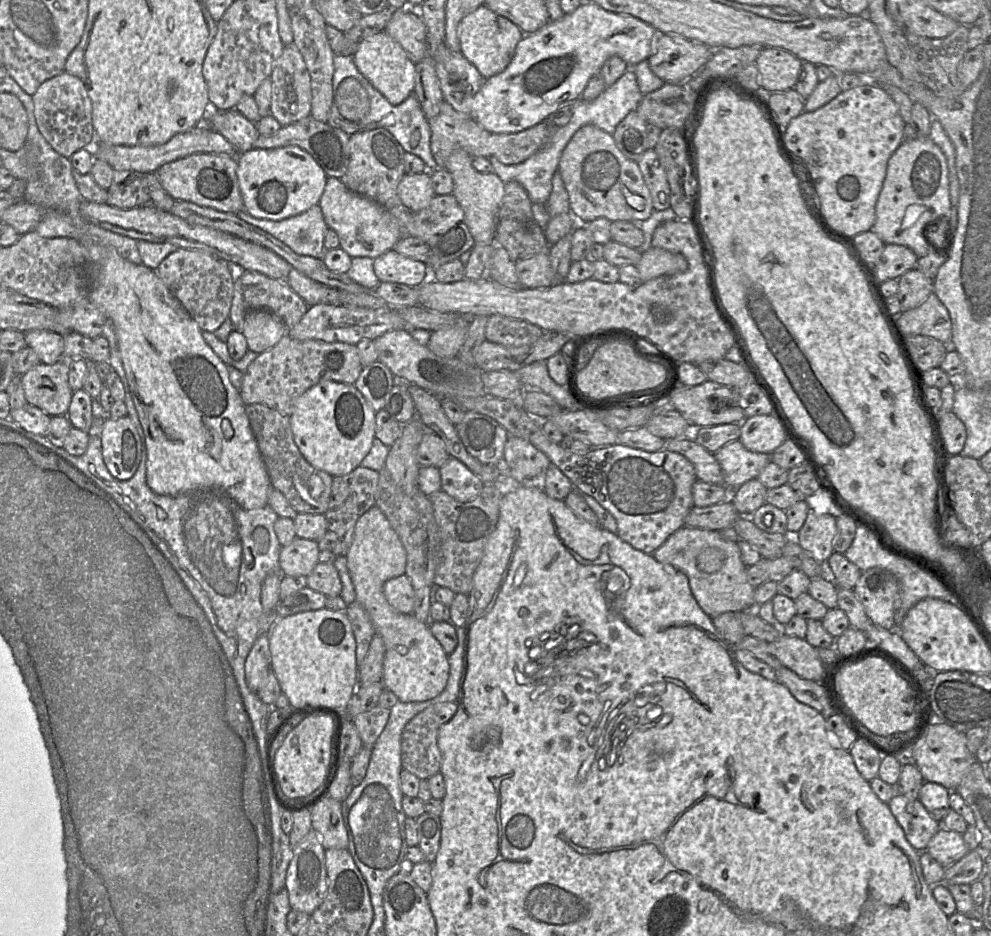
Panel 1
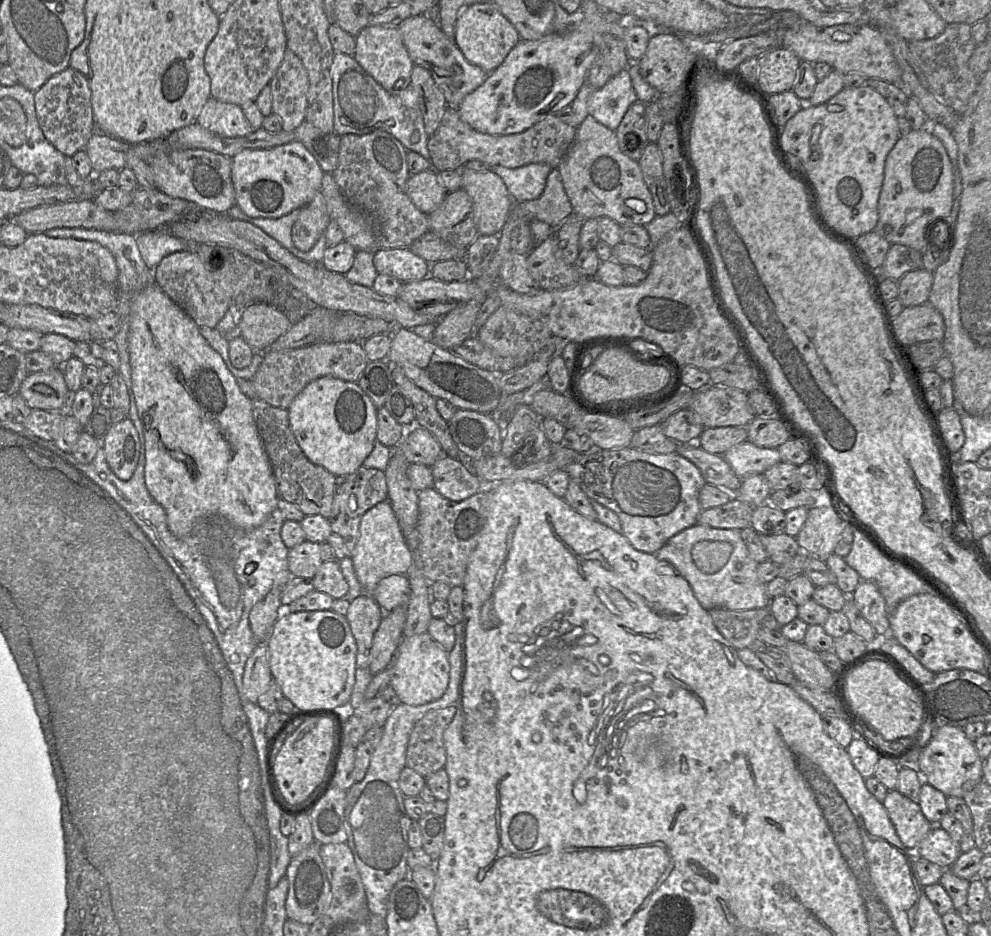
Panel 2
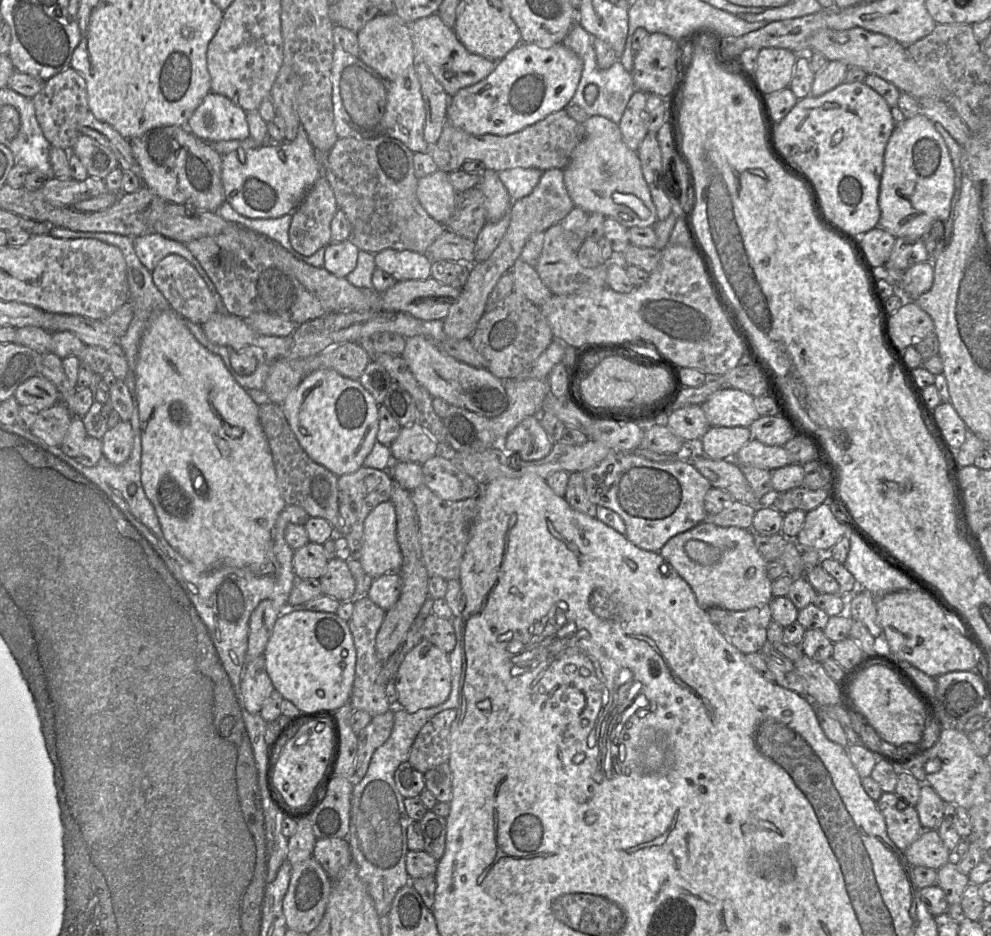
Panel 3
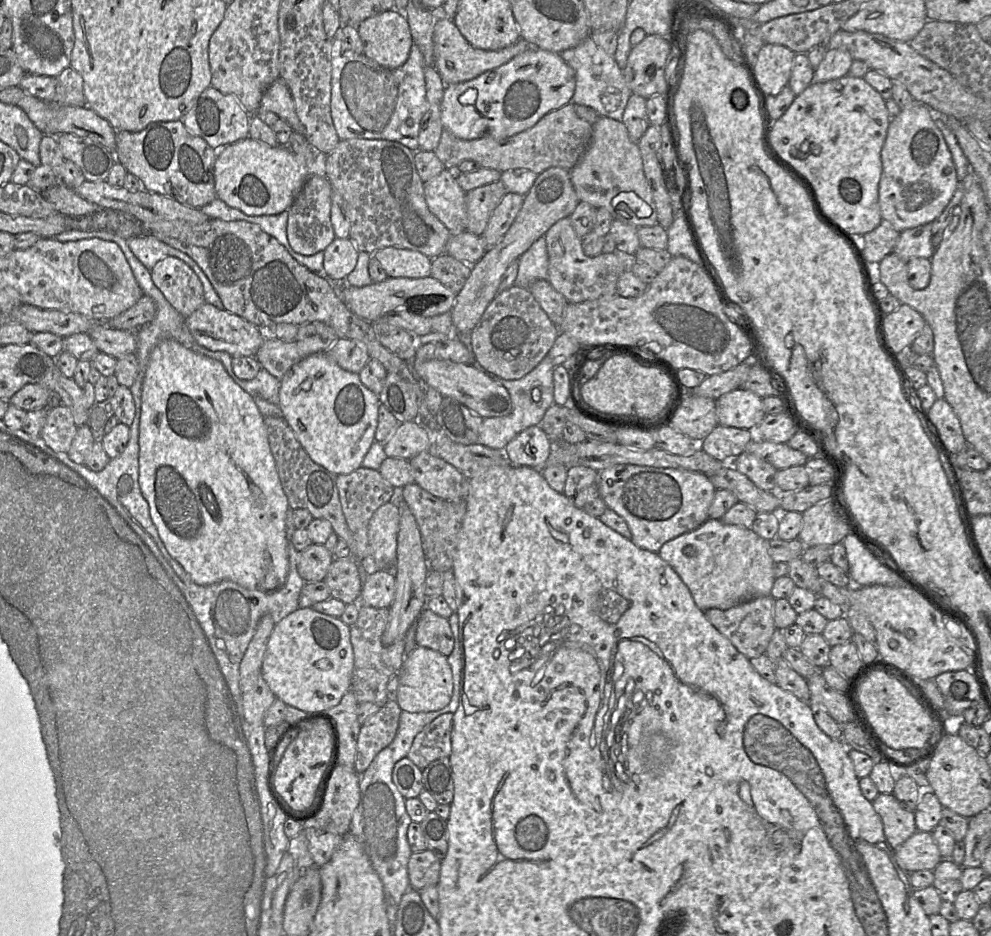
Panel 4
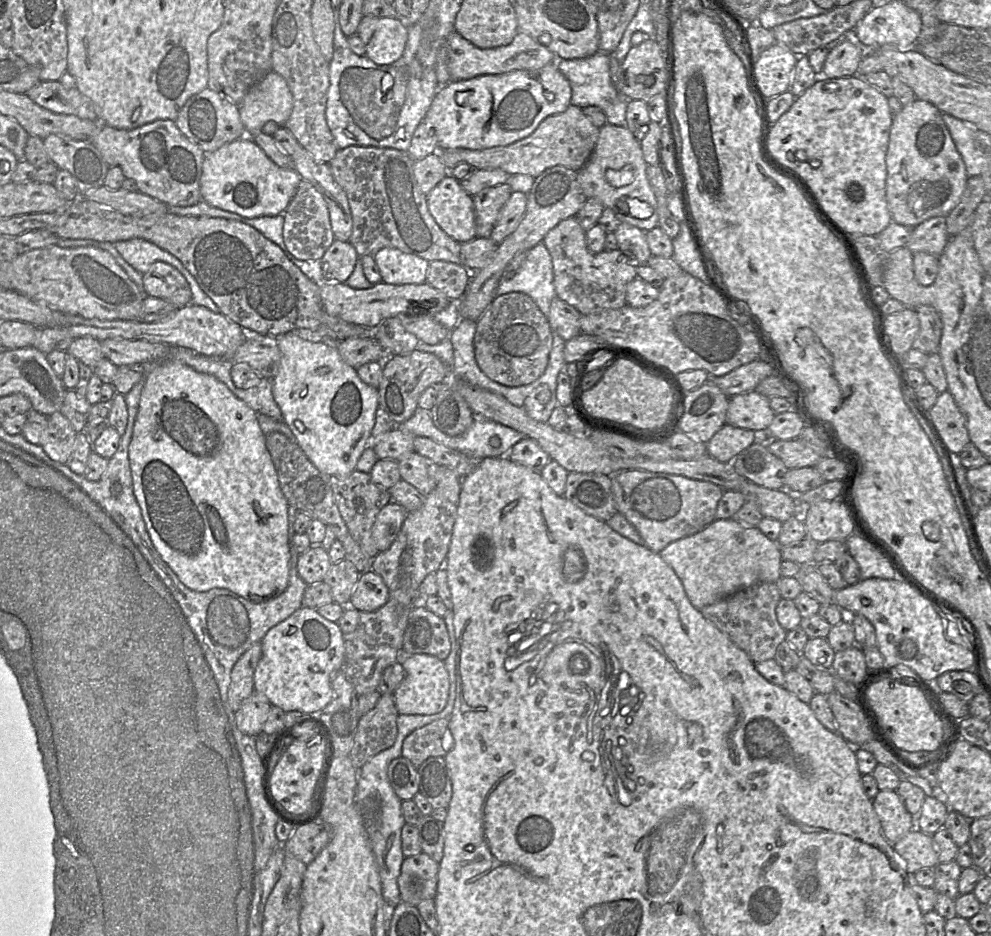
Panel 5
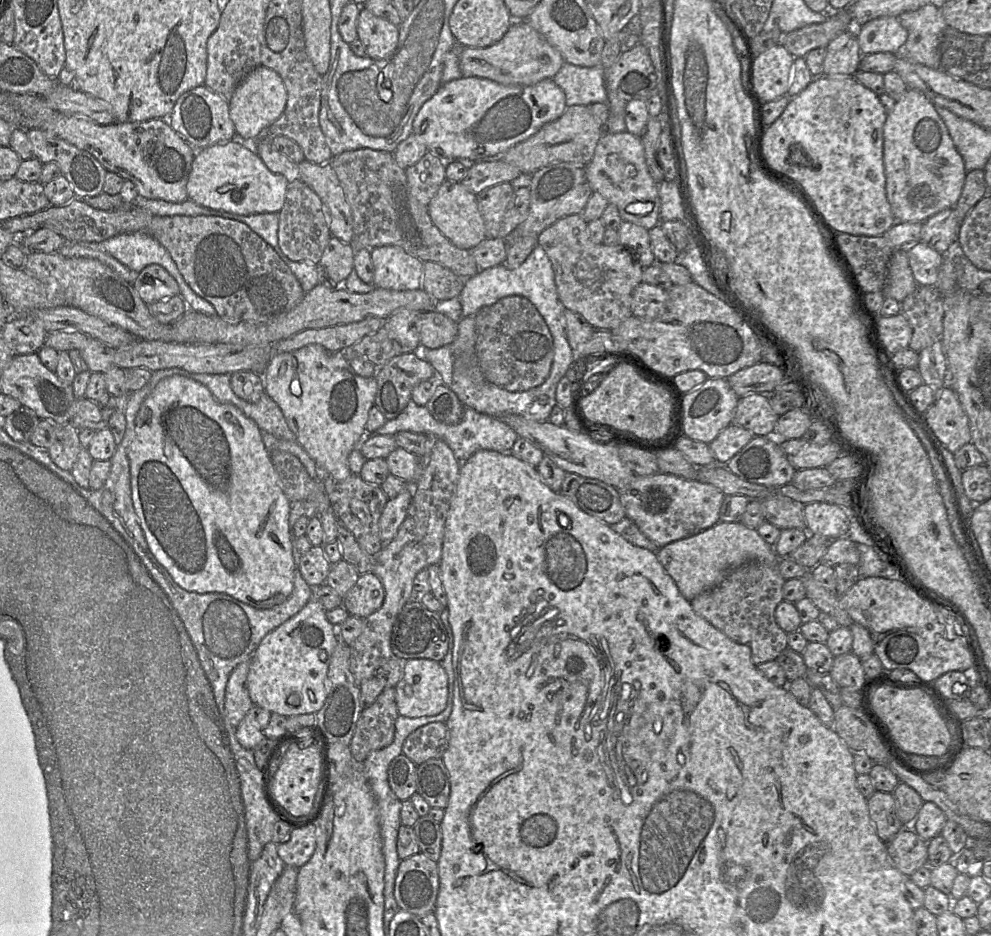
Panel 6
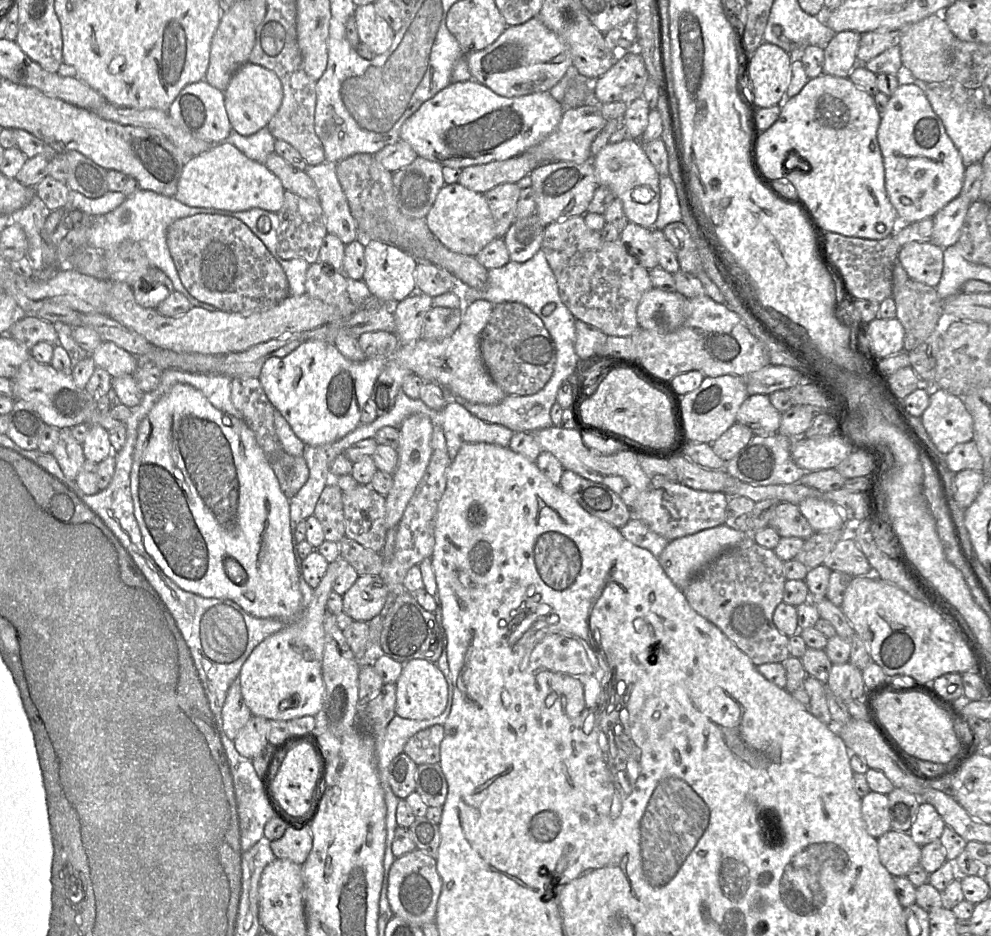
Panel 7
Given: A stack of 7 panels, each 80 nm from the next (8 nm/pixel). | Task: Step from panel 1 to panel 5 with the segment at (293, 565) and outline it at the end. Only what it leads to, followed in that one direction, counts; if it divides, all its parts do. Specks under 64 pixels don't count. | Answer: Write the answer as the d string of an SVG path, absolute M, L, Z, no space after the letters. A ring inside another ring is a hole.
M314 545L299 554L297 572L307 585L311 585L324 580L331 564L328 553L322 545Z

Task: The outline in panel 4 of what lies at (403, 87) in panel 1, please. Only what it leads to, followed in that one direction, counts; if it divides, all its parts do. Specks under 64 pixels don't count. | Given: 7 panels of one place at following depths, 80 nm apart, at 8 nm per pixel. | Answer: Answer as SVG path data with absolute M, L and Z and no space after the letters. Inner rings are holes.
M384 10L358 25L363 53L387 68L398 68L408 59L414 43L403 11Z

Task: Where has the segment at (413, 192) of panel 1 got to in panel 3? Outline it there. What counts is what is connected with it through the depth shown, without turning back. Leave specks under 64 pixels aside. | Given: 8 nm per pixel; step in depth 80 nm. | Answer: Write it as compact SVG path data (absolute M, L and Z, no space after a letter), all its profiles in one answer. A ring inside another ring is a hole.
M439 169L418 180L417 197L421 205L441 224L445 224L451 217L457 193L449 180L448 173Z

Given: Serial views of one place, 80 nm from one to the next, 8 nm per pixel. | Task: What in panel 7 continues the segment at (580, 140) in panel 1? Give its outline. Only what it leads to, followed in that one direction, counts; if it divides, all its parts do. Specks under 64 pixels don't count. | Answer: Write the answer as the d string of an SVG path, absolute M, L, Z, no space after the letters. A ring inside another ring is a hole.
M627 137L618 143L608 143L591 160L598 185L607 186L621 200L629 222L652 230L657 219L660 200L660 175L644 152L639 140Z

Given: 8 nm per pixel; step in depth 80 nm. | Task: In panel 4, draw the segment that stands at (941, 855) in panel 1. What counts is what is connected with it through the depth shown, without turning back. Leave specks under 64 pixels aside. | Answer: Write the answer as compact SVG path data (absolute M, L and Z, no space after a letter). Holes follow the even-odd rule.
M916 831L895 848L895 854L908 873L918 870L933 871L942 861L939 848L929 832Z

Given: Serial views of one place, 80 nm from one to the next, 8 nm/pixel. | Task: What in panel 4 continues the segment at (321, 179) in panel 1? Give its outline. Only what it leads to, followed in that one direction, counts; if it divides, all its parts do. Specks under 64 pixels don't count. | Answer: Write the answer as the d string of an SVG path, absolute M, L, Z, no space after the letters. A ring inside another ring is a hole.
M282 79L275 80L264 92L258 111L255 115L273 112L283 119L292 130L305 134L305 127L299 120L291 92ZM246 138L222 147L214 164L217 198L248 216L274 215L288 211L309 178L302 161L286 147L271 147Z

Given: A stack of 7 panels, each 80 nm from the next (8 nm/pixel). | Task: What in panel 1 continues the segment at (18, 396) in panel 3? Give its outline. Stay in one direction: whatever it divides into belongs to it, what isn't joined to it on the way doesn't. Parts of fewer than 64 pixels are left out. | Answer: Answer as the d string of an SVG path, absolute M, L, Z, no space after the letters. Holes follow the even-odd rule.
M69 362L40 363L21 375L27 403L49 416L67 415L73 390L68 383Z

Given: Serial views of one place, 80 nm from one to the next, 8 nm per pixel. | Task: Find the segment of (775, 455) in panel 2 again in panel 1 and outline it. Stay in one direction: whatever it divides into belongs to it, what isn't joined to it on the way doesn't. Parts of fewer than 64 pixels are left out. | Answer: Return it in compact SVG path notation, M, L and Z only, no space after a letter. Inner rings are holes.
M739 440L726 444L713 454L722 469L723 485L729 491L757 478L771 462L769 454L749 451Z

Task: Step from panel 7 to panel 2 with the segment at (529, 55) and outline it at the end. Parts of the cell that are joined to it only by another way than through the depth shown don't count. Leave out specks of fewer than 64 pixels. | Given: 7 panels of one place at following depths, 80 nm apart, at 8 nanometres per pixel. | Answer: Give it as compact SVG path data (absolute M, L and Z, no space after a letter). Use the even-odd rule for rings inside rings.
M411 16L402 21L397 28L414 65L421 65L430 71L449 107L458 108L465 96L481 86L488 77L489 73L464 57L454 39L449 38L431 16Z

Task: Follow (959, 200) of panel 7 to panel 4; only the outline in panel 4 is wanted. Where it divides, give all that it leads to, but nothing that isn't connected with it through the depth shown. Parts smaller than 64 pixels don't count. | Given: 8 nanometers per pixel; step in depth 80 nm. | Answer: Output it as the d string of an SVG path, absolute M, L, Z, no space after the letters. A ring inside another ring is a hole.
M931 223L904 230L900 232L893 253L906 262L917 257L931 259L935 251L931 236Z

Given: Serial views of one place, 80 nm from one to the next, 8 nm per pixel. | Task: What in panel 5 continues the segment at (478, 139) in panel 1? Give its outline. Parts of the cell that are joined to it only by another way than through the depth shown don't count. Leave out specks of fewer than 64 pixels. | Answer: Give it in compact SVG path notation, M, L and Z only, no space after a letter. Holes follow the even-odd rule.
M570 105L564 112L548 116L532 134L510 145L482 150L438 149L437 153L448 169L448 173L457 164L467 163L476 169L501 169L509 175L523 174L536 178L554 166L580 170L592 155L598 136L599 128L583 113L582 108Z

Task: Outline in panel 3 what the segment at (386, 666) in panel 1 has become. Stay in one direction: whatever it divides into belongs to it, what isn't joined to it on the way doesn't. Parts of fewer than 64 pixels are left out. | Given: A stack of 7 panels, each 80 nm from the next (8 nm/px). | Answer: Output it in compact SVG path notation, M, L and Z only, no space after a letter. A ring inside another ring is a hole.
M391 501L377 505L364 520L359 562L372 579L399 572L403 557L396 537L396 513ZM422 638L404 657L394 682L398 693L398 704L408 713L442 704L451 692L451 665L448 653Z

